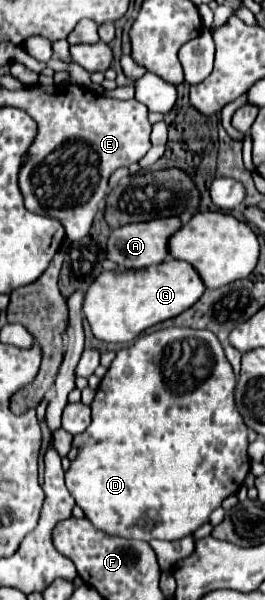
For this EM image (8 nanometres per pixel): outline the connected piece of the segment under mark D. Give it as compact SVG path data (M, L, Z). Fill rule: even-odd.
M169 327L159 329L147 335L141 335L133 345L119 349L117 357L113 359L111 367L107 369L105 377L101 379L95 399L91 403L91 425L73 437L73 447L77 449L75 461L71 461L69 471L65 473L65 483L77 505L83 509L85 517L103 533L107 535L119 535L125 539L181 539L185 535L191 535L197 527L209 521L209 515L213 509L221 505L221 501L241 487L245 475L249 473L249 455L247 455L247 425L243 423L243 417L235 409L235 383L237 377L233 373L233 367L229 365L223 347L219 339L211 331L197 331L189 327Z

